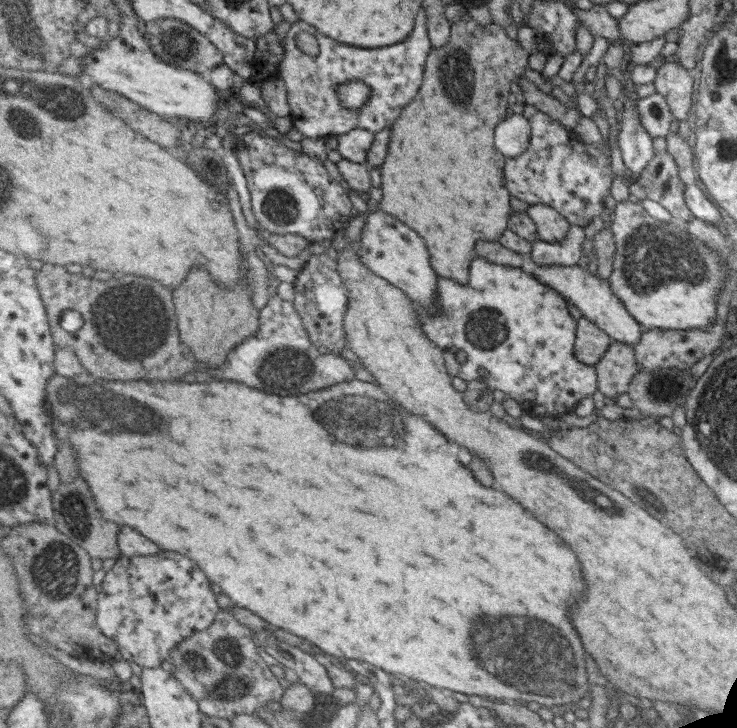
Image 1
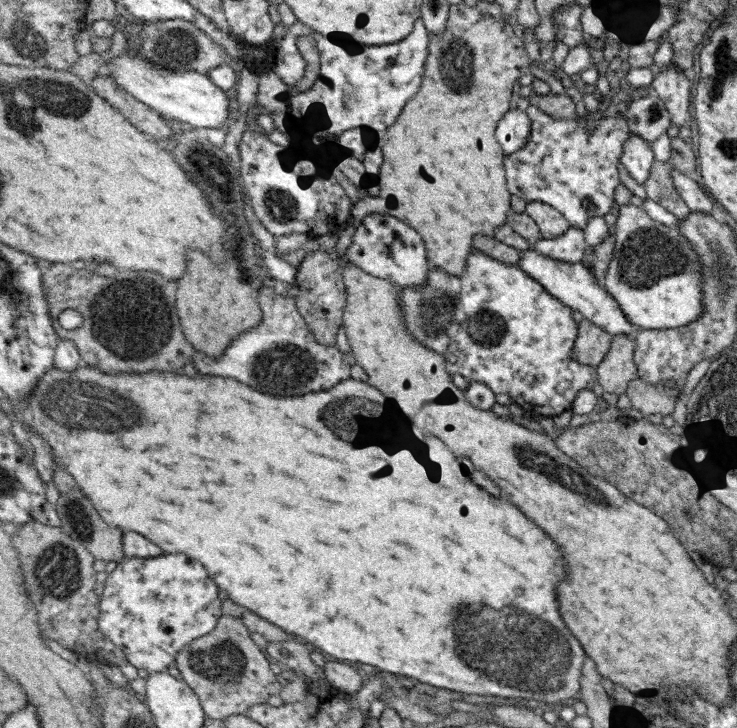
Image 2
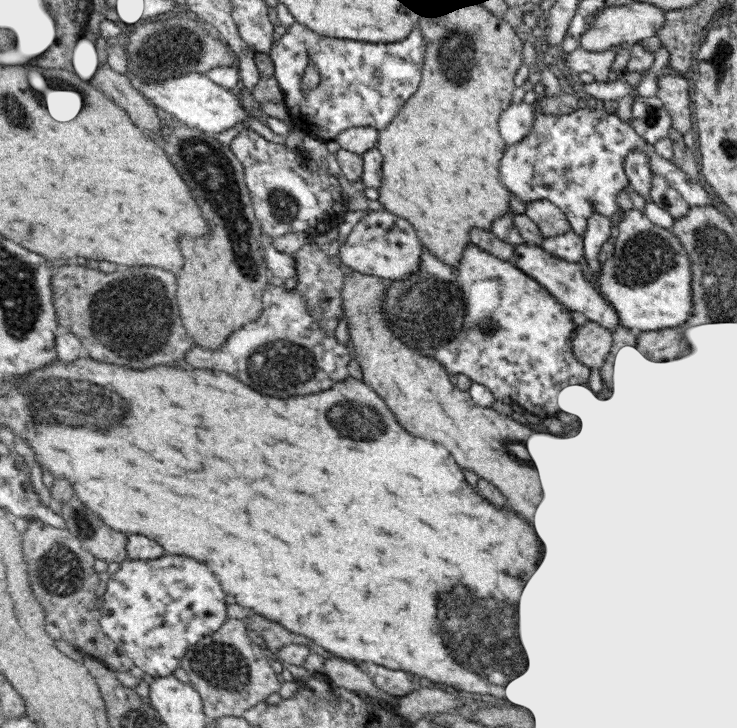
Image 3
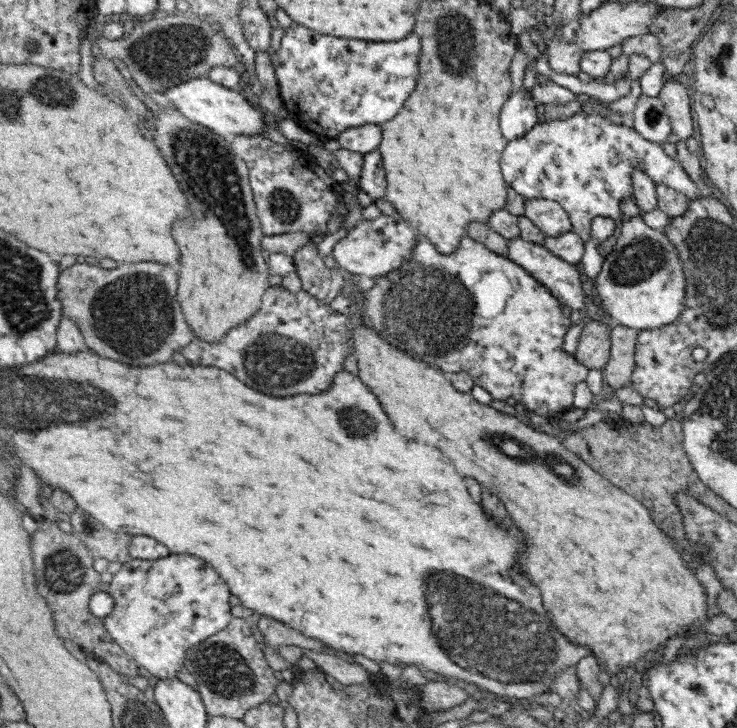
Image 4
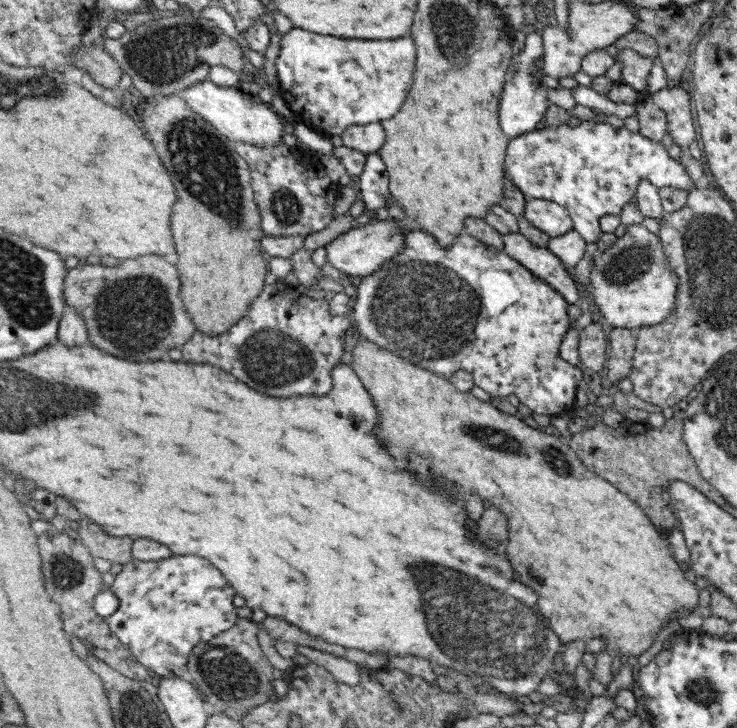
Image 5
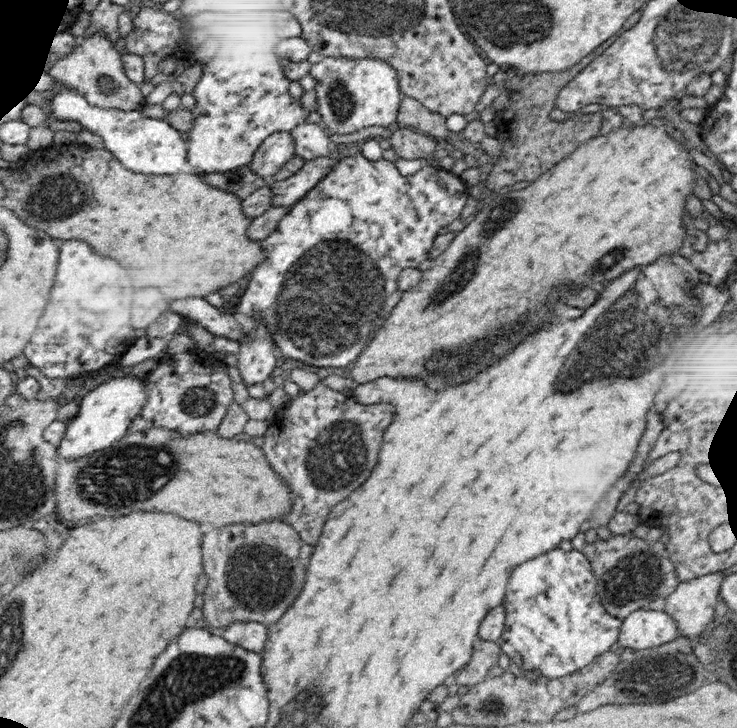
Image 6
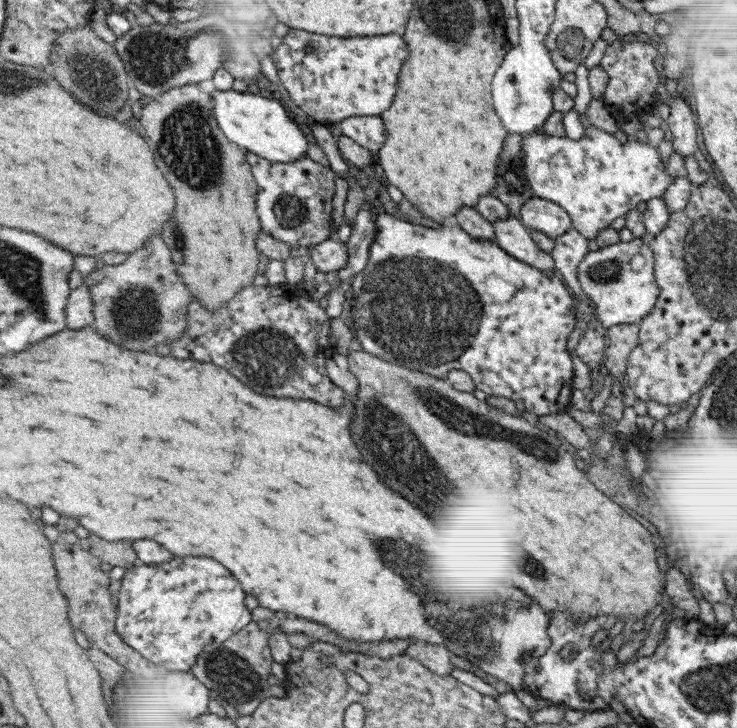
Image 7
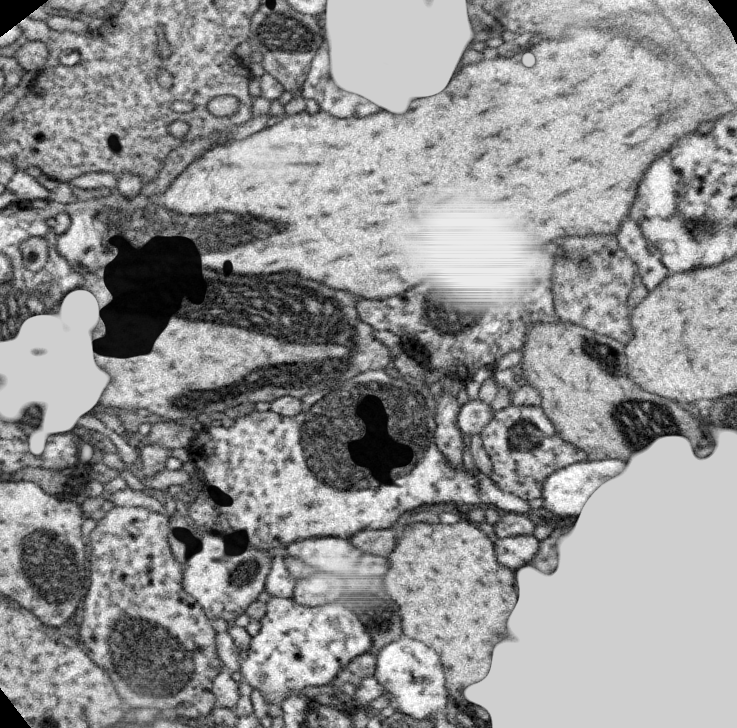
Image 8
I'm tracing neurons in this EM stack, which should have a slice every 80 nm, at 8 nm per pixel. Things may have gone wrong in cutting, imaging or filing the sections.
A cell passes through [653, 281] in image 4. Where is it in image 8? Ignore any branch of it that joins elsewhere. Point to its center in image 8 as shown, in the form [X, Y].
[223, 580]

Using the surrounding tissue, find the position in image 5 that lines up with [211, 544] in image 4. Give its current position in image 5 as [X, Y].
[211, 544]

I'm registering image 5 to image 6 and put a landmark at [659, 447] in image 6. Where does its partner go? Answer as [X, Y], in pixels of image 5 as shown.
[364, 666]

